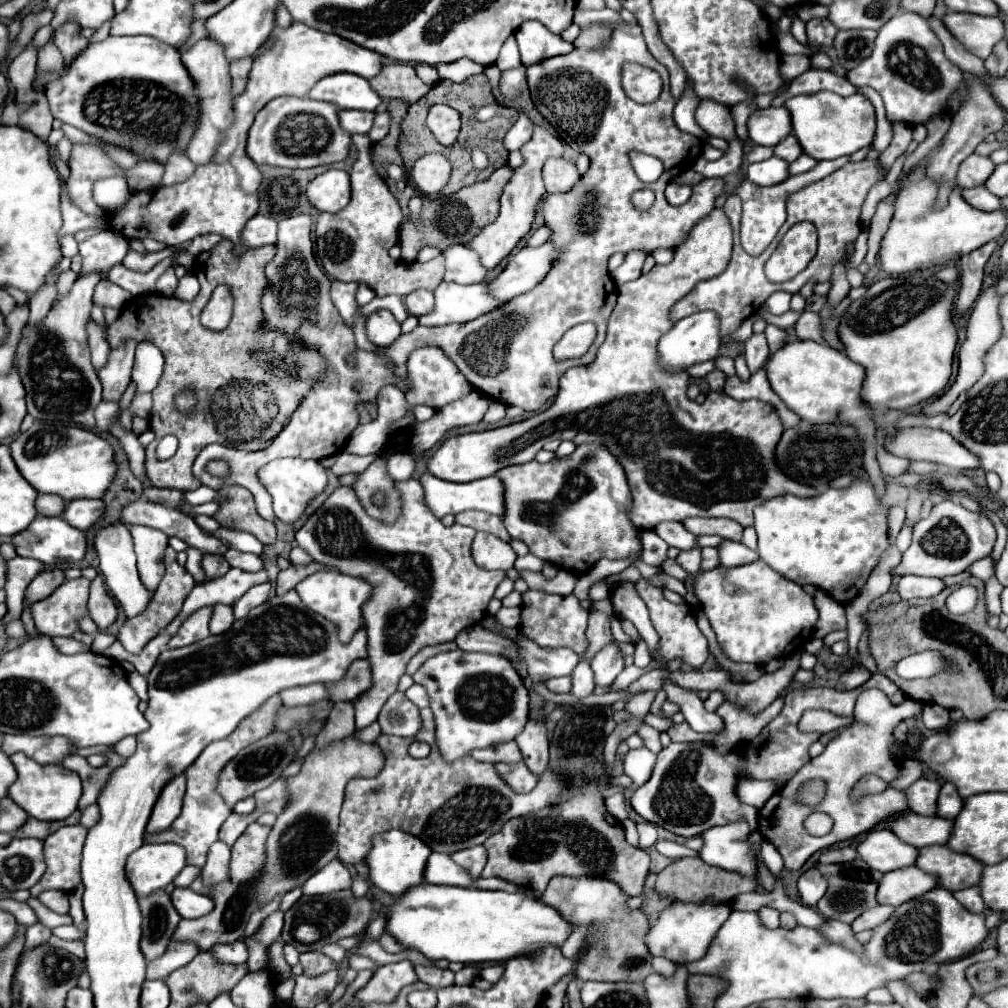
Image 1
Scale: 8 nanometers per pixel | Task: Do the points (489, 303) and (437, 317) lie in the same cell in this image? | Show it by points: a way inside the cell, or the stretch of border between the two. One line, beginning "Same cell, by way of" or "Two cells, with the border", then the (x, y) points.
Same cell, by way of (463, 308)

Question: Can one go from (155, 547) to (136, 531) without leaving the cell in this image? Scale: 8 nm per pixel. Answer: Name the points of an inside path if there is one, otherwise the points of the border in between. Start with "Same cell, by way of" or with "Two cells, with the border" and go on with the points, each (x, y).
Same cell, by way of (145, 541)

